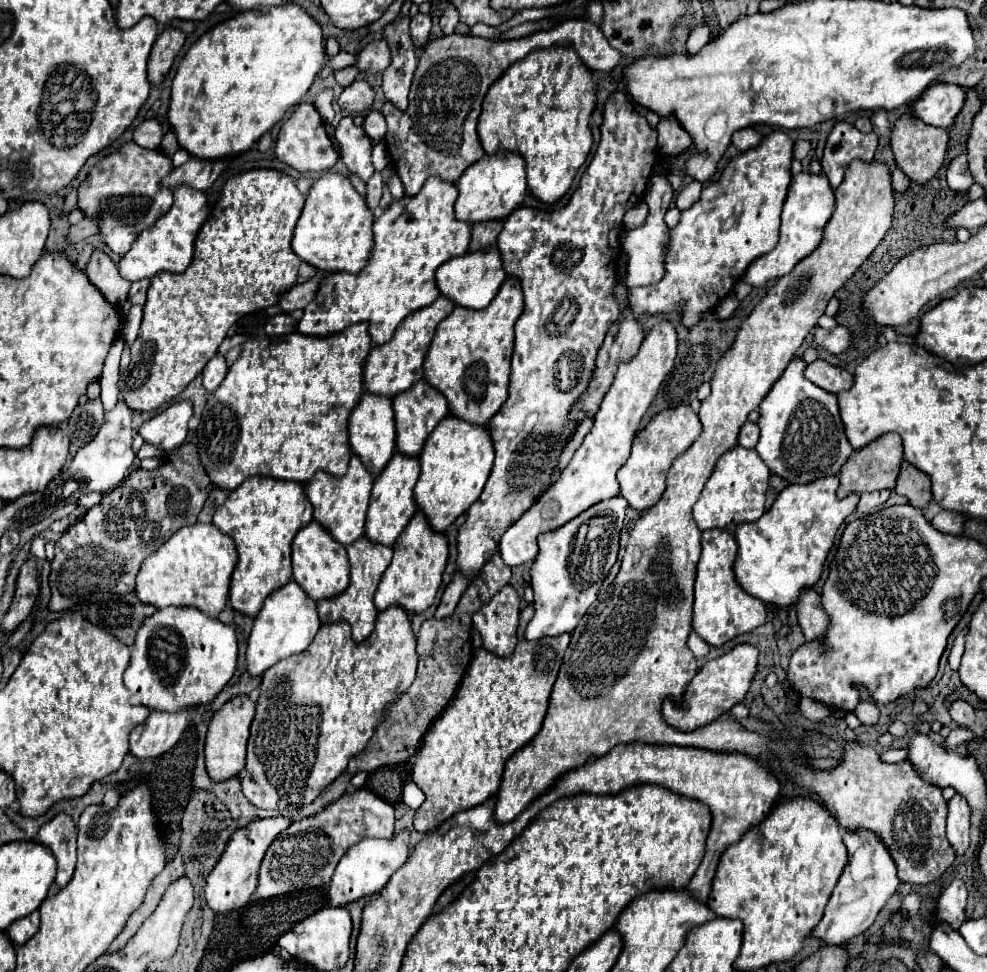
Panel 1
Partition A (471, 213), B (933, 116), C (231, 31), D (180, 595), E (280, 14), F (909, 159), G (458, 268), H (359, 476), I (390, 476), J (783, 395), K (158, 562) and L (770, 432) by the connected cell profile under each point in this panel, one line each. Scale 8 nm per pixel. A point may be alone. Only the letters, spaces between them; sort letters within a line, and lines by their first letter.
A
B
C E
D K
F
G
H
I
J L

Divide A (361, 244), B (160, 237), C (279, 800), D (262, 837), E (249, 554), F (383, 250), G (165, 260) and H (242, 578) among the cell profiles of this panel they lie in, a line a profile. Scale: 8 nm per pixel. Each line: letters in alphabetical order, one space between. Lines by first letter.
A
B G
C
D
E H
F

